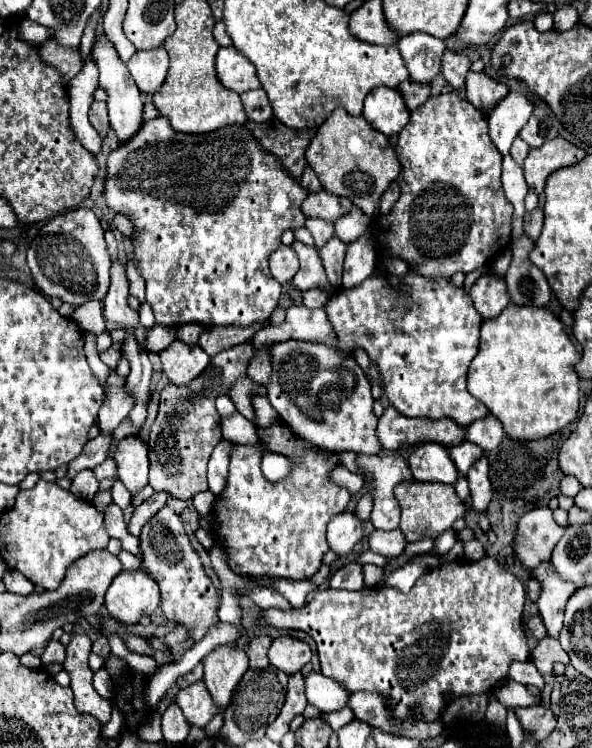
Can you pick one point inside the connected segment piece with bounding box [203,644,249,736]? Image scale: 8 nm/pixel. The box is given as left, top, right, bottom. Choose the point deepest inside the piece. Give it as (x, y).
(224, 667)

